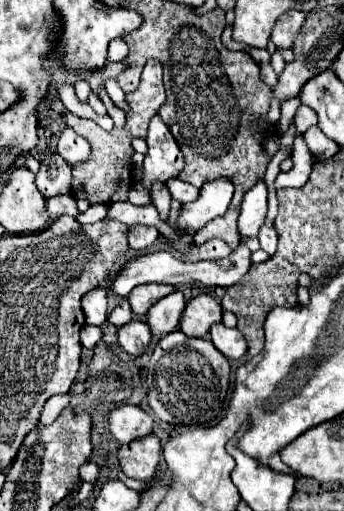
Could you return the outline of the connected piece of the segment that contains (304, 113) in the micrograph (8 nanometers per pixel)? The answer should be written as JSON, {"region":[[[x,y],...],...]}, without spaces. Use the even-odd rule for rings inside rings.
{"region":[[[301,104],[297,108],[297,114],[295,114],[295,126],[297,126],[297,134],[305,134],[307,128],[315,126],[317,124],[317,112],[313,108],[307,108],[305,104]]]}

